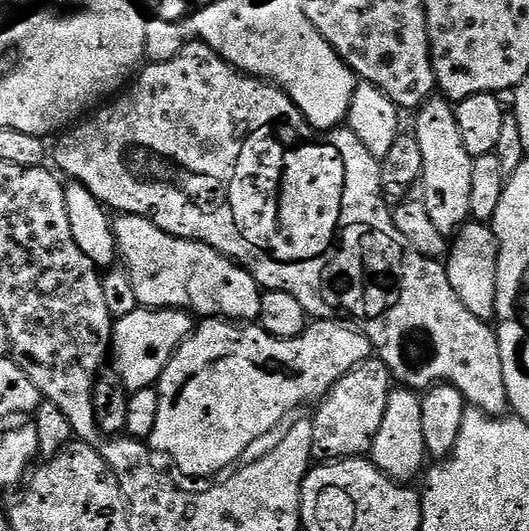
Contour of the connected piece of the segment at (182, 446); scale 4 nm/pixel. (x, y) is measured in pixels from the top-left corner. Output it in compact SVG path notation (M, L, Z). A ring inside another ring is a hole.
M208 318L205 319L203 322L197 323L195 325L192 335L187 336L187 338L180 344L179 350L170 358L170 362L166 366L166 370L160 376L160 379L158 381L158 391L160 394L160 401L158 402L158 422L154 422L154 434L152 435L152 439L150 441L150 447L153 453L161 454L160 452L165 452L166 455L172 456L173 462L176 463L177 466L180 467L181 470L184 471L185 474L188 476L212 476L215 474L215 472L222 471L223 468L229 467L228 469L231 469L233 465L237 463L237 461L235 462L235 460L238 459L239 456L242 455L243 452L246 451L247 448L255 442L255 440L260 440L263 438L263 436L270 435L271 432L274 431L275 428L278 427L279 424L282 423L283 420L286 419L287 416L295 410L295 408L300 408L303 406L303 404L313 403L312 405L315 405L317 402L323 400L324 397L328 395L329 390L333 388L334 385L336 385L336 383L338 383L338 381L342 379L343 376L345 376L346 374L350 374L350 370L354 370L355 368L357 368L358 365L362 363L364 360L373 359L374 349L370 341L367 340L367 338L365 338L361 334L361 332L357 332L355 327L349 326L347 323L344 323L345 325L339 324L339 322L344 323L336 318L333 318L331 320L316 320L315 322L309 323L308 327L305 328L301 336L295 336L294 338L290 338L289 340L279 340L279 338L270 335L268 332L265 332L264 329L259 326L241 326L239 323L229 322L219 318Z

